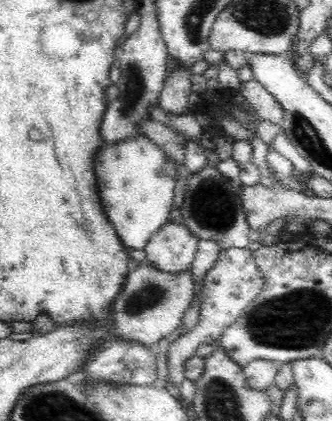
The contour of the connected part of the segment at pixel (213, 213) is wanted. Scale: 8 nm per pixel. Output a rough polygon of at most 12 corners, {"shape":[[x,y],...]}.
{"shape":[[205,166],[189,173],[187,228],[222,250],[254,247],[241,185]]}

